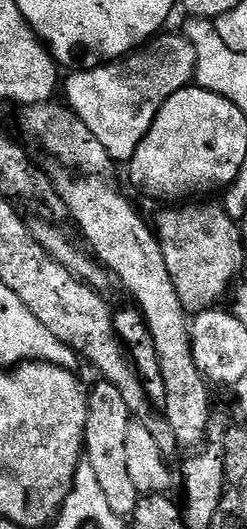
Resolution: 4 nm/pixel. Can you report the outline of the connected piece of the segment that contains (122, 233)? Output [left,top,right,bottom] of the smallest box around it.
[19,100,211,447]

